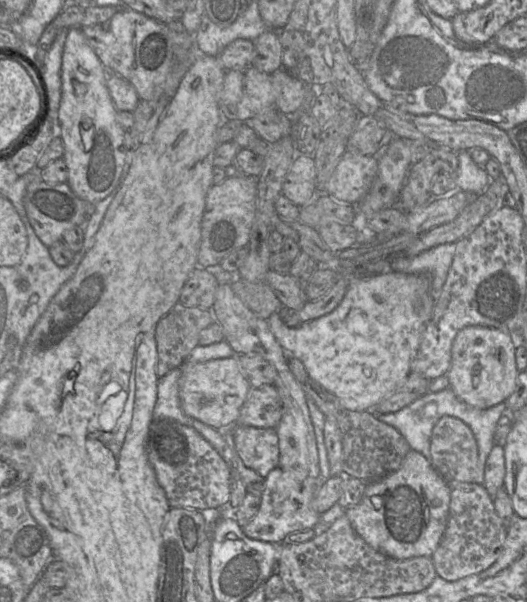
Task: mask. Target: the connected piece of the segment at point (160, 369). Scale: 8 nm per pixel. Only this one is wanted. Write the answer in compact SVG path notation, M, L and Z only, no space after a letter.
M181 303L174 305L156 325L155 339L158 354L157 375L162 377L170 371L179 368L188 359L191 351L199 345L201 331L214 321L214 315L210 309L187 307Z

